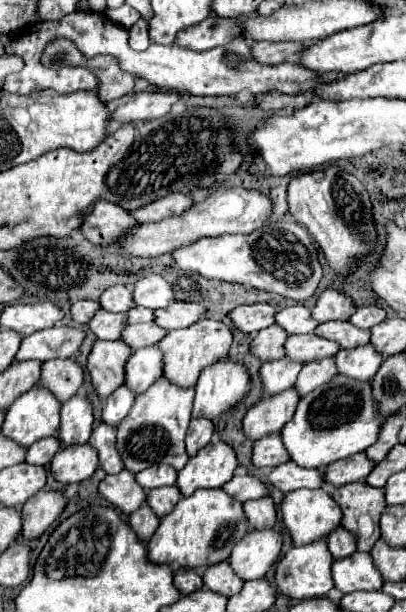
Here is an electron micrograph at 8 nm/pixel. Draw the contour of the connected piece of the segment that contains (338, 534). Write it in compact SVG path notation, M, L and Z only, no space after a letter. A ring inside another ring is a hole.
M338 526L330 536L328 536L328 548L332 552L332 556L338 558L346 558L350 554L356 552L356 542L354 536L350 532L346 532L342 526Z

